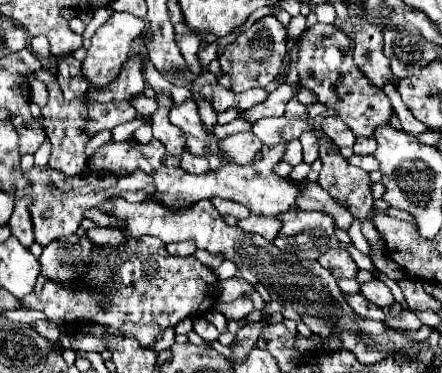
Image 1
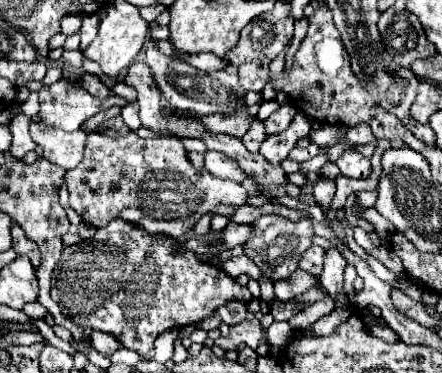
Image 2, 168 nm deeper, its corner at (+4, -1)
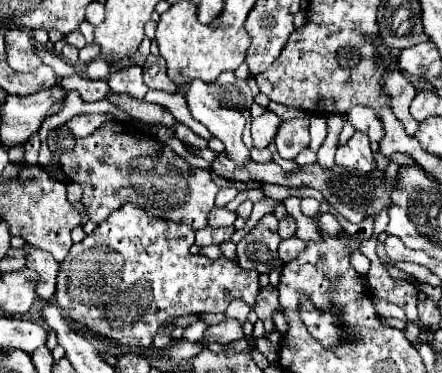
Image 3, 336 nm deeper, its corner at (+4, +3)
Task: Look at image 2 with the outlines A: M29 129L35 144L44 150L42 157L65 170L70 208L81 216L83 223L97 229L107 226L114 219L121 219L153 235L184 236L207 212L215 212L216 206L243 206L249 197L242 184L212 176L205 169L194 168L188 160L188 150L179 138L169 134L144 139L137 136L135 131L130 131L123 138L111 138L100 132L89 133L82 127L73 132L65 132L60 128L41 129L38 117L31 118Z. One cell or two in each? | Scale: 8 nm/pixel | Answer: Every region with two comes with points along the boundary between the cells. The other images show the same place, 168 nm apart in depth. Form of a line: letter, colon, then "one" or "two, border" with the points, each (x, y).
A: two, border (89, 133), (84, 143), (81, 159), (74, 167), (65, 171)

